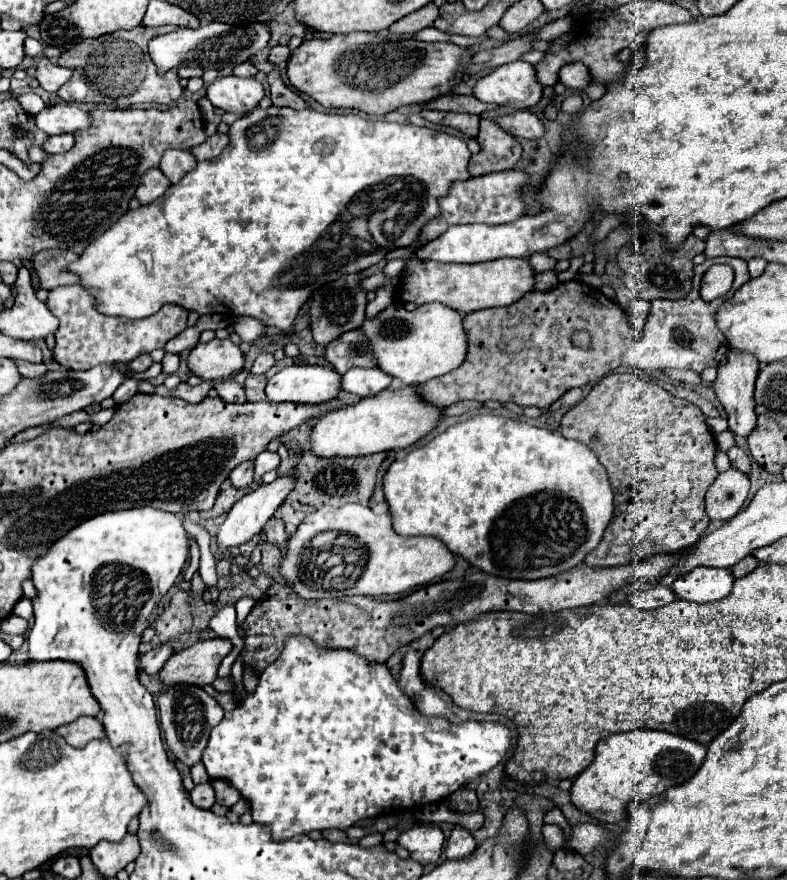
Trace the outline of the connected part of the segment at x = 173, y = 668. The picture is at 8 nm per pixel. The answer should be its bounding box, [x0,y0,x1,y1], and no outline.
[160,638,234,684]

